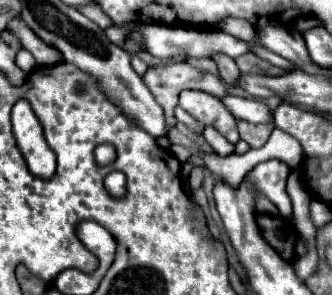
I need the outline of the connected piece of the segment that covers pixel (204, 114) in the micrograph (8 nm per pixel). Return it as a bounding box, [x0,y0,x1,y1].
[180,90,238,144]

